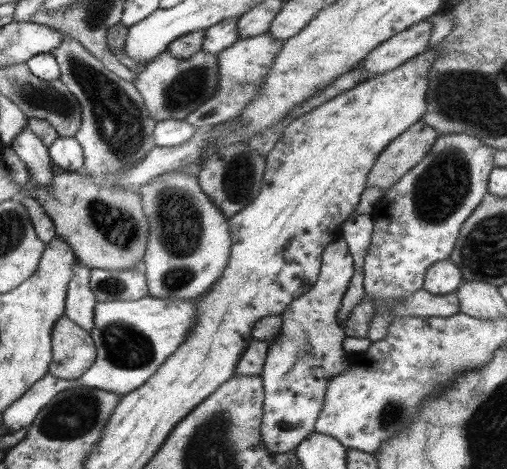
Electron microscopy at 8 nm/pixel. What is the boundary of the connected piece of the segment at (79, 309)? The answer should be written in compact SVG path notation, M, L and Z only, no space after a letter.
M79 261L71 267L63 311L64 316L88 333L93 326L93 309L97 302L88 285L90 270L91 268L82 265Z

